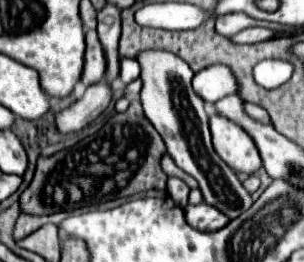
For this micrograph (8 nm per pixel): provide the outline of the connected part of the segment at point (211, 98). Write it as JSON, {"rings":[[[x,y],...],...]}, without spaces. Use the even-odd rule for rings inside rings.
{"rings":[[[212,65],[198,71],[192,79],[192,87],[206,103],[216,103],[218,99],[238,91],[236,79],[226,65]]]}

